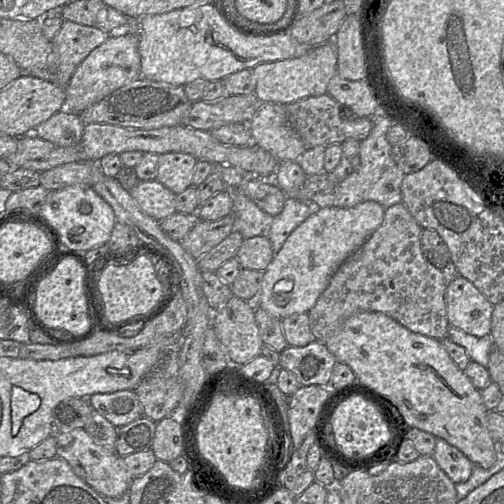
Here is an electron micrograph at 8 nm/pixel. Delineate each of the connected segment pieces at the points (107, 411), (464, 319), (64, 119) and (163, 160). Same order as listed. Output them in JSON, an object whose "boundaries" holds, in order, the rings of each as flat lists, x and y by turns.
{"boundaries":[[[135,390,96,393,90,397,90,405,117,428,143,417]],[[457,277,447,284,445,301,450,326,478,338,490,335,494,305,473,283]],[[64,108,39,124,32,133,59,146,77,146,82,140,84,127,79,114]],[[186,153,159,154,155,180,178,195,192,186,196,163,196,158]]]}

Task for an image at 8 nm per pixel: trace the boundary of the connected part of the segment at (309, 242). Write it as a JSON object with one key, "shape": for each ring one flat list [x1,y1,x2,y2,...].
{"shape":[[375,201,361,202,350,208,322,207,312,213,288,236,264,271,260,294,252,304,279,319,308,313,341,264,379,228,384,213,385,208]]}

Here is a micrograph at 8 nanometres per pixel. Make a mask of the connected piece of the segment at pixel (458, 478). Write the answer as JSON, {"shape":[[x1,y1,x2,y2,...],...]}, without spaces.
{"shape":[[437,438,433,457,455,484,467,481,472,474,473,463,459,449,442,438]]}

